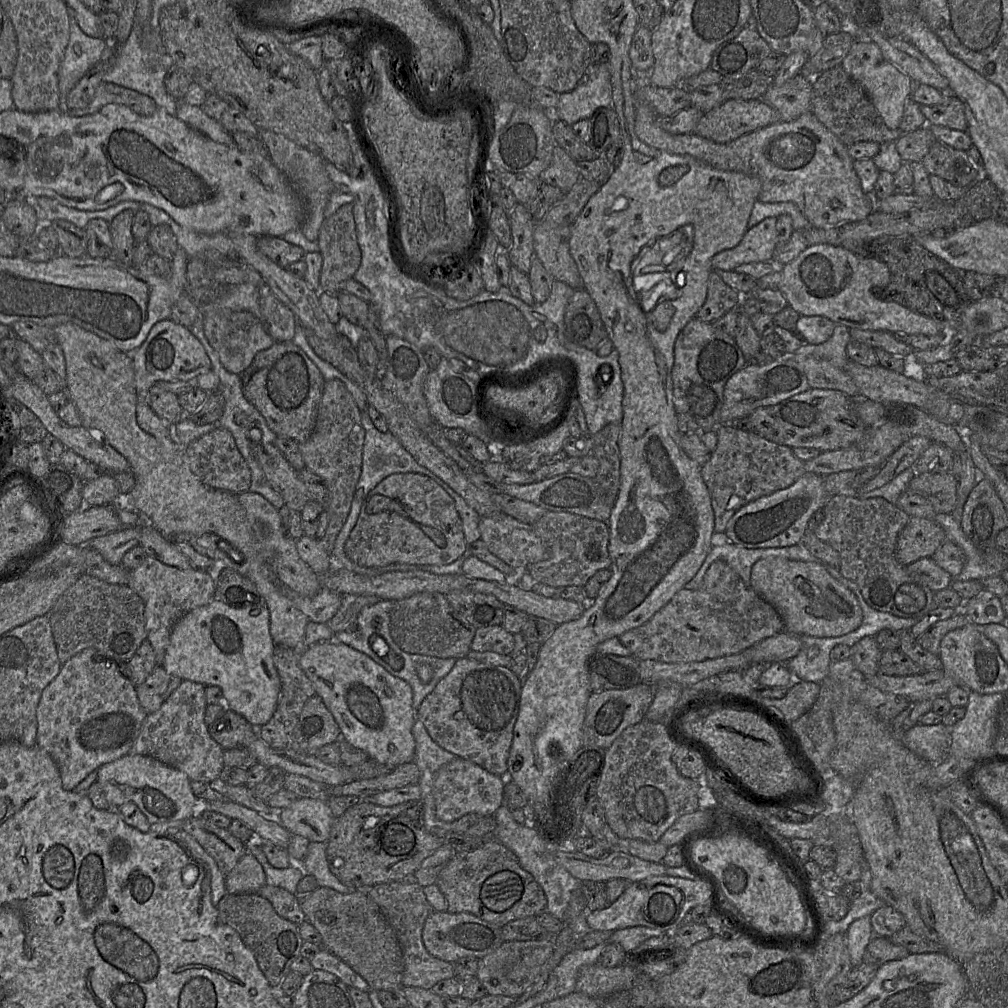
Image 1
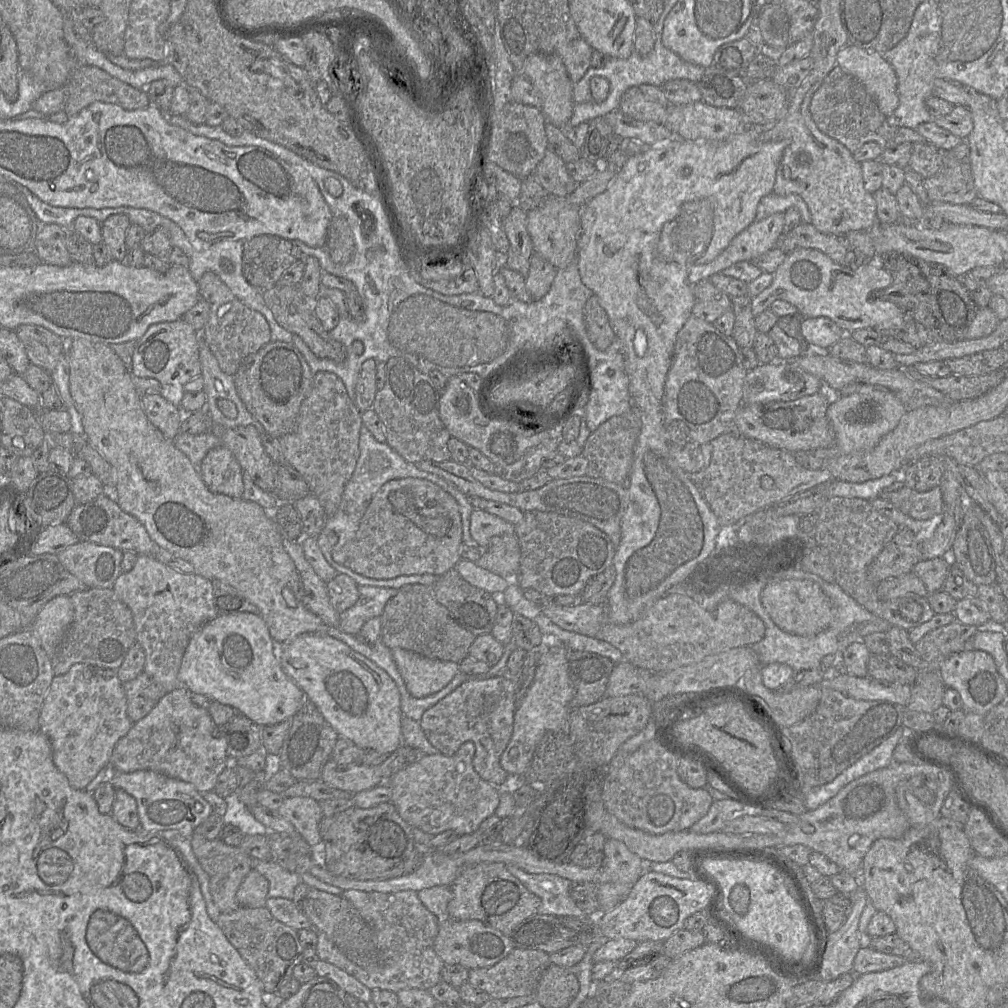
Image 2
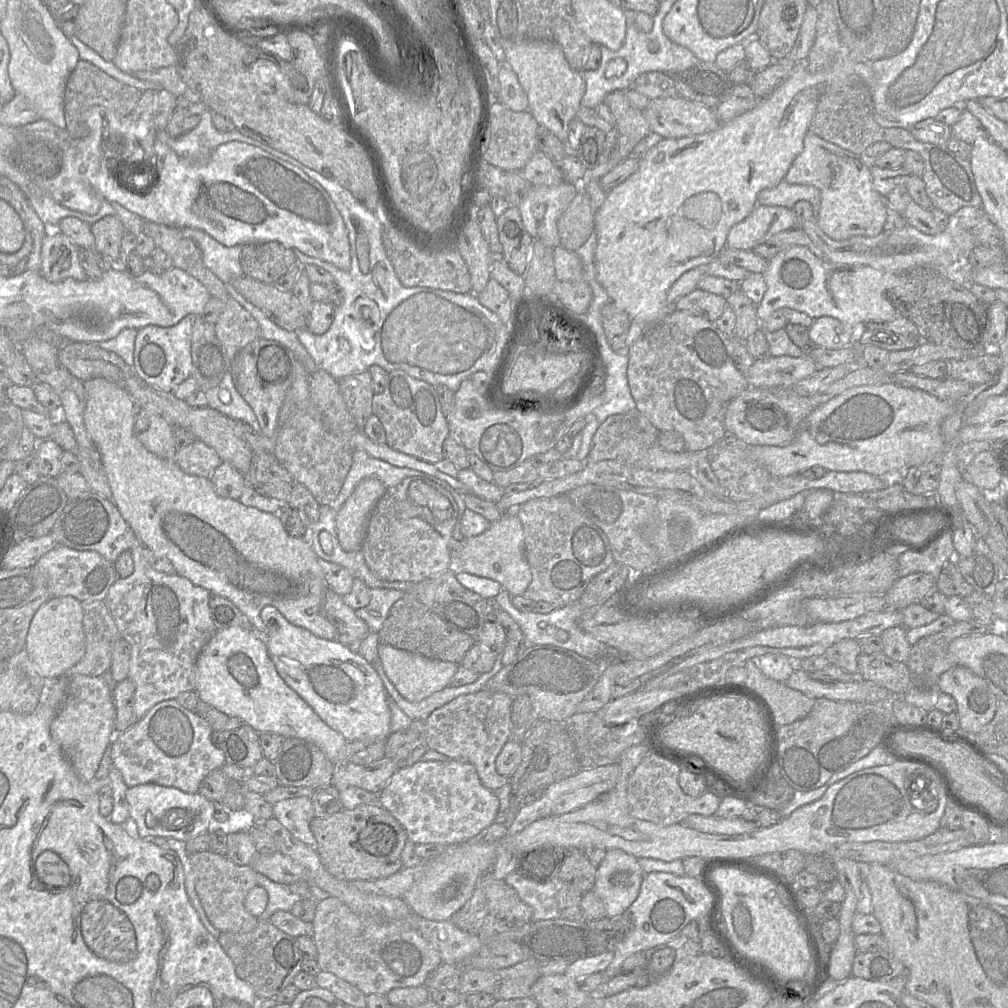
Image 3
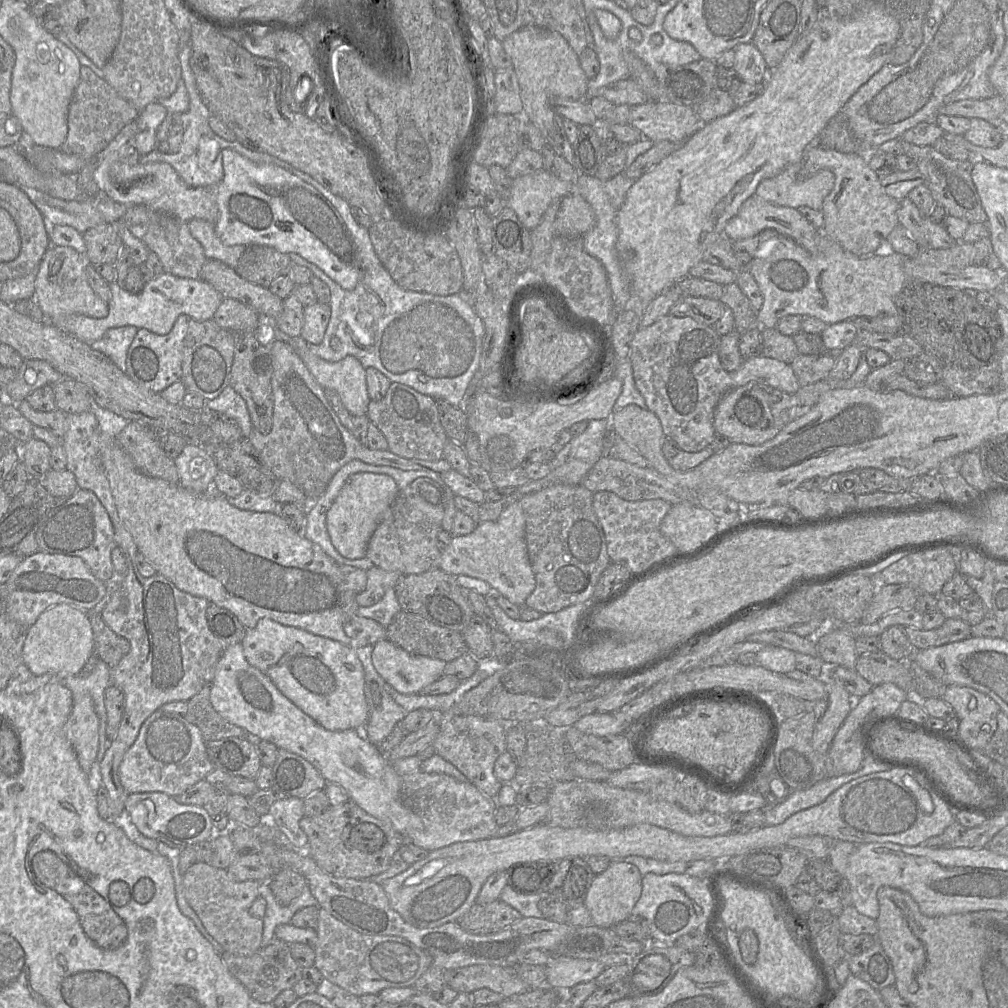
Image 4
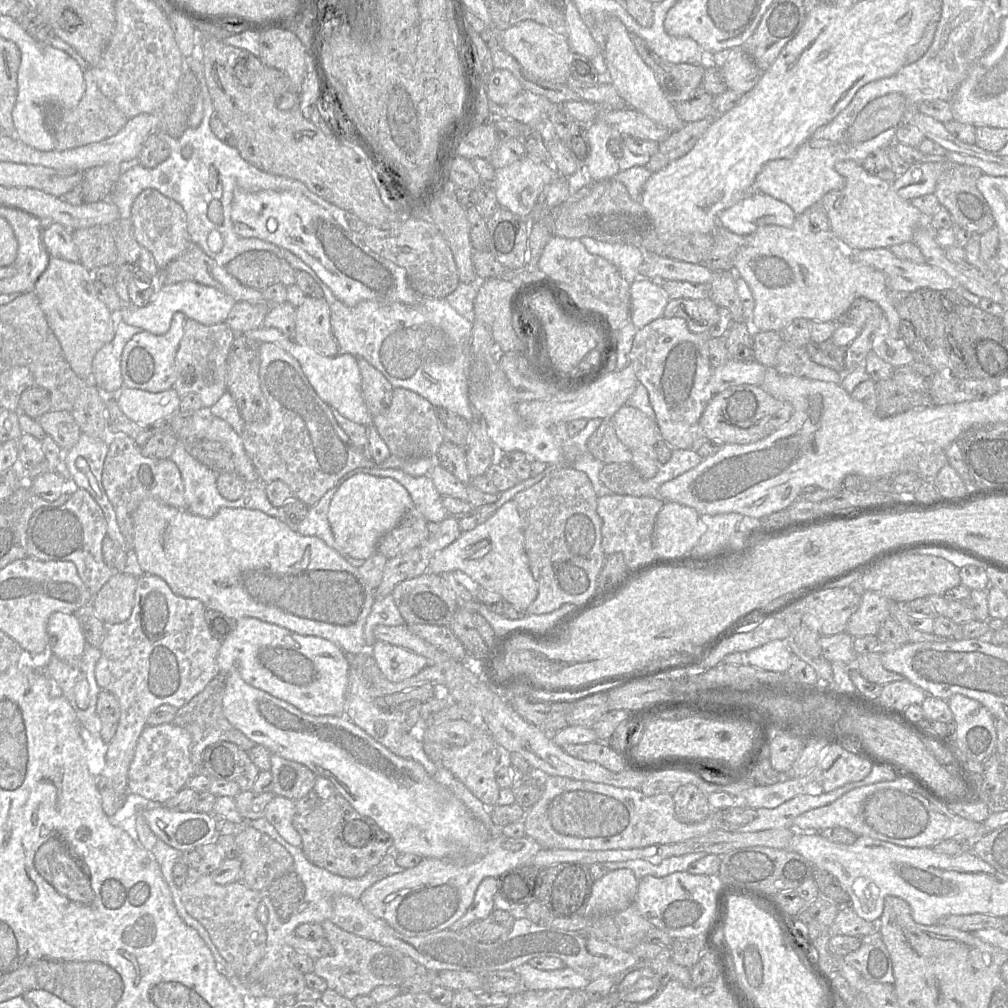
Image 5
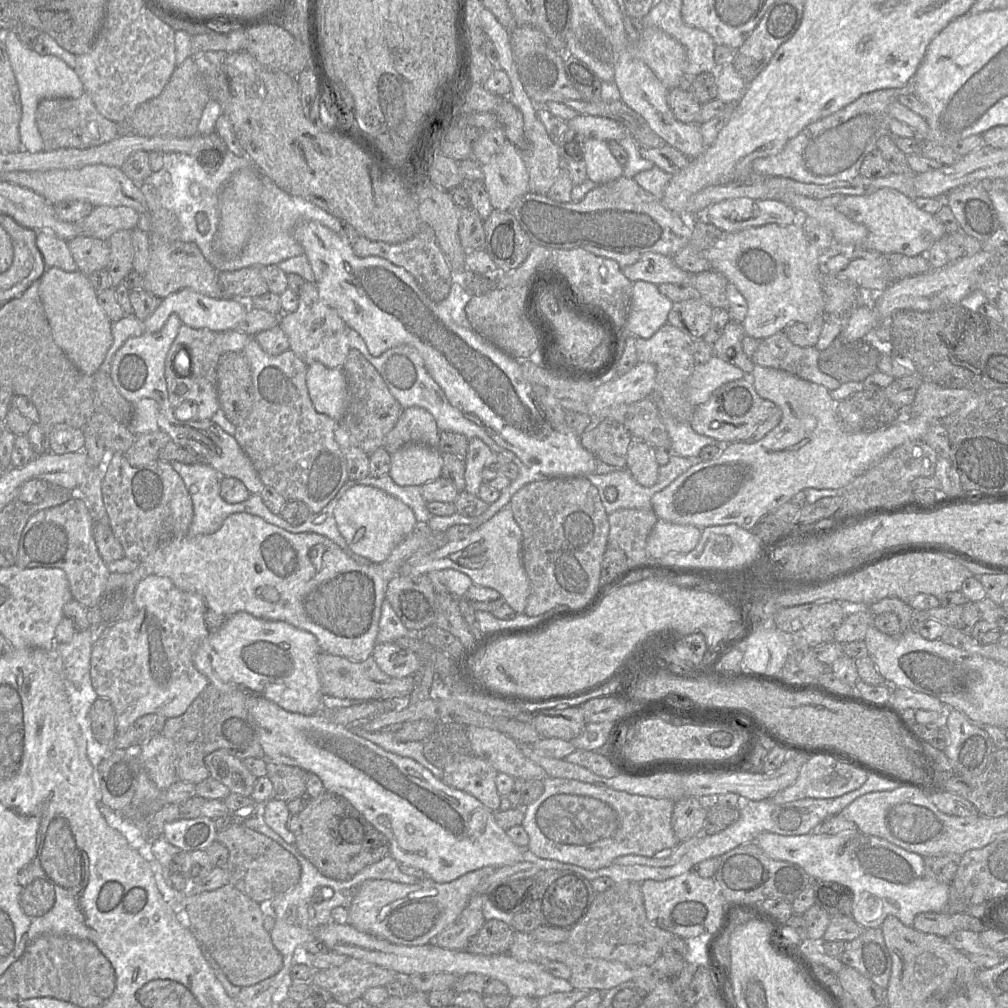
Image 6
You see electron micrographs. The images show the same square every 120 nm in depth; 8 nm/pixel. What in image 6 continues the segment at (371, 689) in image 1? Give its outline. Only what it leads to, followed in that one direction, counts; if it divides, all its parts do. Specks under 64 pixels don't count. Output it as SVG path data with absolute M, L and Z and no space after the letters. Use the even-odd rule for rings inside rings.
M238 612L202 641L193 662L210 684L222 692L239 690L264 697L286 711L312 715L321 712L325 703L318 669L320 652L316 637L306 630L284 621L268 621Z

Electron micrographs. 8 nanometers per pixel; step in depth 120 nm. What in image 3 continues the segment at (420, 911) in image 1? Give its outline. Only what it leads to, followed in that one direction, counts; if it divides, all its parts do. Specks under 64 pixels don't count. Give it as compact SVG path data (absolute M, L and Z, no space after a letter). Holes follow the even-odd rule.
M328 897L317 903L312 925L312 939L317 948L316 962L321 971L330 972L354 985L366 996L386 995L395 988L424 986L428 975L442 963L433 945L408 925L400 921L377 923L370 917L360 917L335 897Z

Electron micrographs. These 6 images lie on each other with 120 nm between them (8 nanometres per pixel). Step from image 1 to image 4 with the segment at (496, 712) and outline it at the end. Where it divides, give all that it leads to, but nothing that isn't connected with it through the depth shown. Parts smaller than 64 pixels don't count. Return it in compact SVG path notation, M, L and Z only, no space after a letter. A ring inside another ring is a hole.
M449 710L436 714L439 732L432 744L435 752L454 765L468 781L476 786L484 795L491 799L495 799L503 783L495 776L493 769L497 758L506 751L507 726L499 720L488 719L476 715L454 715Z

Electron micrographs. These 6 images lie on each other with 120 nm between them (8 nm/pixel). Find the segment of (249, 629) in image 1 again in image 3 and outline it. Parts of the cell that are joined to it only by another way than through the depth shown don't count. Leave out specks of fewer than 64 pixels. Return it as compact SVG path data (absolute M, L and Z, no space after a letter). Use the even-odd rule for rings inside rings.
M234 626L227 628L225 630L216 632L211 640L208 642L208 644L205 646L205 648L202 650L200 653L197 662L196 662L196 688L195 692L199 700L213 706L216 708L218 711L232 716L236 718L240 718L245 724L250 725L254 730L256 730L258 733L275 733L283 738L298 738L298 739L303 739L306 741L309 741L311 743L314 743L317 745L324 753L325 755L333 761L335 764L342 764L342 763L351 763L351 762L346 762L346 744L347 740L344 738L344 736L339 733L338 731L332 729L329 727L318 715L317 713L292 689L290 688L285 681L281 678L281 676L278 674L276 667L274 663L272 662L267 646L265 642L260 639L259 636L259 631L256 629L252 630L245 630L241 627Z

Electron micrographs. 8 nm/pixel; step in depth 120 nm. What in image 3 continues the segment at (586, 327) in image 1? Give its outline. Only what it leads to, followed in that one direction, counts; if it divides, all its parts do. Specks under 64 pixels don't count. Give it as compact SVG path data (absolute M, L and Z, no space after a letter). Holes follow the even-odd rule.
M609 300L601 309L601 321L607 341L614 351L627 346L626 337L632 320L625 311Z

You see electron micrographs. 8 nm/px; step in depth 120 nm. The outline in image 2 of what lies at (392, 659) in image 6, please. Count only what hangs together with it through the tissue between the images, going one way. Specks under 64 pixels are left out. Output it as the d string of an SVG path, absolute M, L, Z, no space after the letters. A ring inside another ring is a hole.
M392 649L396 666L414 698L424 698L443 689L459 672L459 664L423 657L404 649Z

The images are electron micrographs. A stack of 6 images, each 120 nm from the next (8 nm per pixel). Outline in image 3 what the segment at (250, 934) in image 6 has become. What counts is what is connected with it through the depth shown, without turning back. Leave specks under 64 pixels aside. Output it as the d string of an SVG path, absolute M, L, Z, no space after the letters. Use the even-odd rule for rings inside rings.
M209 850L189 857L196 892L211 924L220 932L245 933L255 929L259 918L245 909L244 901L249 891L258 885L257 872L250 865L237 865L225 856Z

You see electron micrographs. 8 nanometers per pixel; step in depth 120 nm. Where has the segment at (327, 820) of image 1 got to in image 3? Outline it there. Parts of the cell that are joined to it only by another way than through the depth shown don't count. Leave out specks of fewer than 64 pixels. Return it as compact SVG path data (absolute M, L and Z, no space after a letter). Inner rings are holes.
M309 797L287 798L273 805L275 817L298 840L316 849L317 841L310 829L315 818L314 806Z

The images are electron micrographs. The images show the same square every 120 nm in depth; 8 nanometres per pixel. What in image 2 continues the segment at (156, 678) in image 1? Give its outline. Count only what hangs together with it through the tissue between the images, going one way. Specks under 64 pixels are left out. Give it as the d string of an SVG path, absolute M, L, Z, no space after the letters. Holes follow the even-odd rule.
M144 671L135 679L123 683L127 699L127 715L132 723L145 717L167 694L165 688Z

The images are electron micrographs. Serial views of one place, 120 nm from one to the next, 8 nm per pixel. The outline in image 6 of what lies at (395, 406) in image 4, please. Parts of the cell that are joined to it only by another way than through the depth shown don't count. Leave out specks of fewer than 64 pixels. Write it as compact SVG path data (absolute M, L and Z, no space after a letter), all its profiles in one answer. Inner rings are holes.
M410 407L402 410L395 427L386 436L383 447L390 455L410 443L437 448L439 434L430 412L421 407Z

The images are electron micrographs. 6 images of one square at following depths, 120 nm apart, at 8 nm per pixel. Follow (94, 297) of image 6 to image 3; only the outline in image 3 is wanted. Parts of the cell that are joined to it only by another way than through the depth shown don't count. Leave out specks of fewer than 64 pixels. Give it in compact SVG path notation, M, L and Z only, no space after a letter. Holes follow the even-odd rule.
M57 230L50 231L42 243L40 274L49 282L61 282L72 278L75 280L85 280L87 276L79 262L79 248L66 235Z

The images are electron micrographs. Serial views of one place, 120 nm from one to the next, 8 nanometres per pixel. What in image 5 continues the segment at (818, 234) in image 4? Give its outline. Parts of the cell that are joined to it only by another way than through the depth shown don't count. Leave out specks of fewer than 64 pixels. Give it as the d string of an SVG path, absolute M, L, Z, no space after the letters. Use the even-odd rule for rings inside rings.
M753 188L744 199L723 210L718 223L733 233L748 236L765 225L791 227L795 219L796 214L788 204Z

